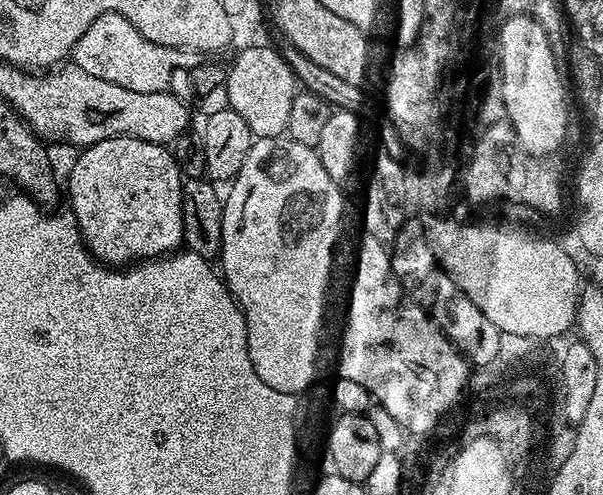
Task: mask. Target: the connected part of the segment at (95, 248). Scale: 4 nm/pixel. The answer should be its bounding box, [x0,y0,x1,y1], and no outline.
[68,137,183,266]

